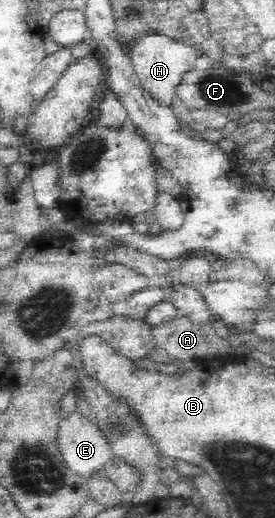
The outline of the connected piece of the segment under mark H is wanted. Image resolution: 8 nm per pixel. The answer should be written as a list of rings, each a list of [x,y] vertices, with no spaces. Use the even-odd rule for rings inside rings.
[[[149,32],[130,42],[126,46],[126,51],[134,69],[134,76],[138,78],[140,85],[160,106],[175,106],[174,90],[181,82],[182,74],[195,68],[198,58],[197,50],[191,46],[185,46],[169,36]]]

